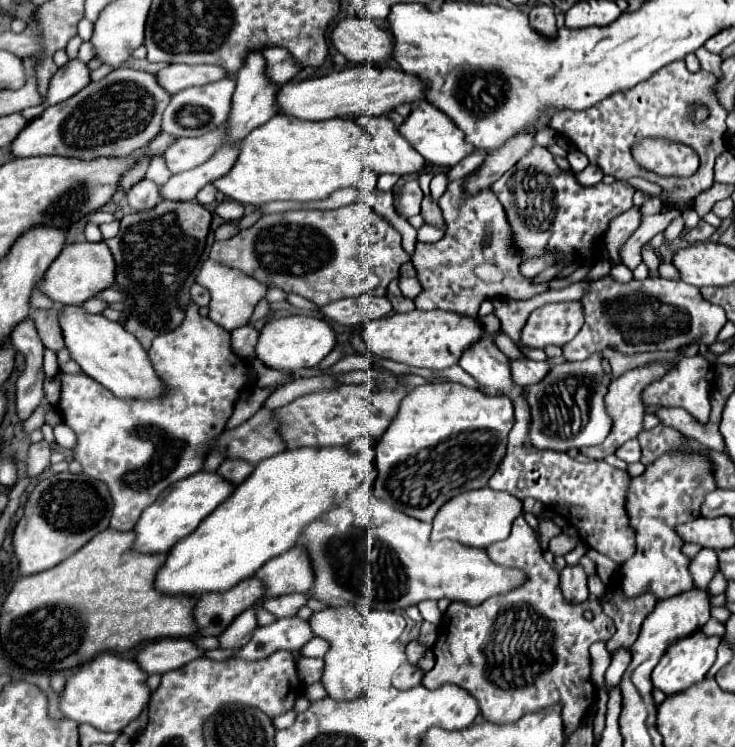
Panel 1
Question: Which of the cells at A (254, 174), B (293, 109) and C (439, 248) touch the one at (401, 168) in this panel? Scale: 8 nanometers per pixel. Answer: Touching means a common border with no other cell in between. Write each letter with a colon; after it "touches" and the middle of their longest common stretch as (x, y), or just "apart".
A: touches (362, 126)
B: touches (372, 114)
C: apart

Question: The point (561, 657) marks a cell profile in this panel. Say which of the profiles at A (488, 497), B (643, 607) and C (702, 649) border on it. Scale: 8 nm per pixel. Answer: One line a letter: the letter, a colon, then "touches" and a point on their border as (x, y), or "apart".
A: touches (507, 537)
B: touches (607, 616)
C: apart

